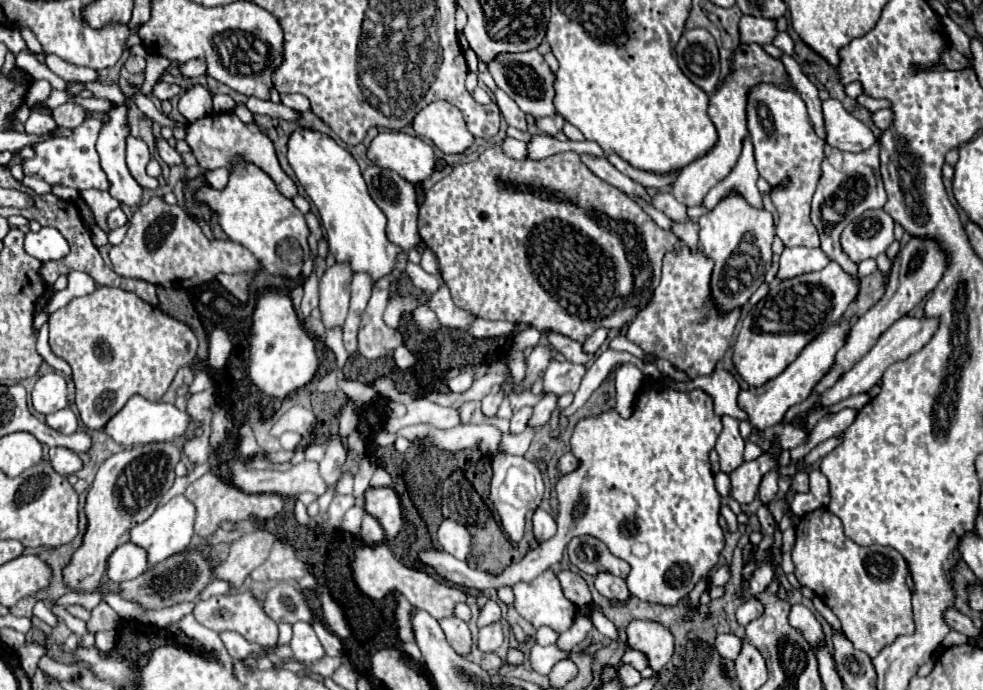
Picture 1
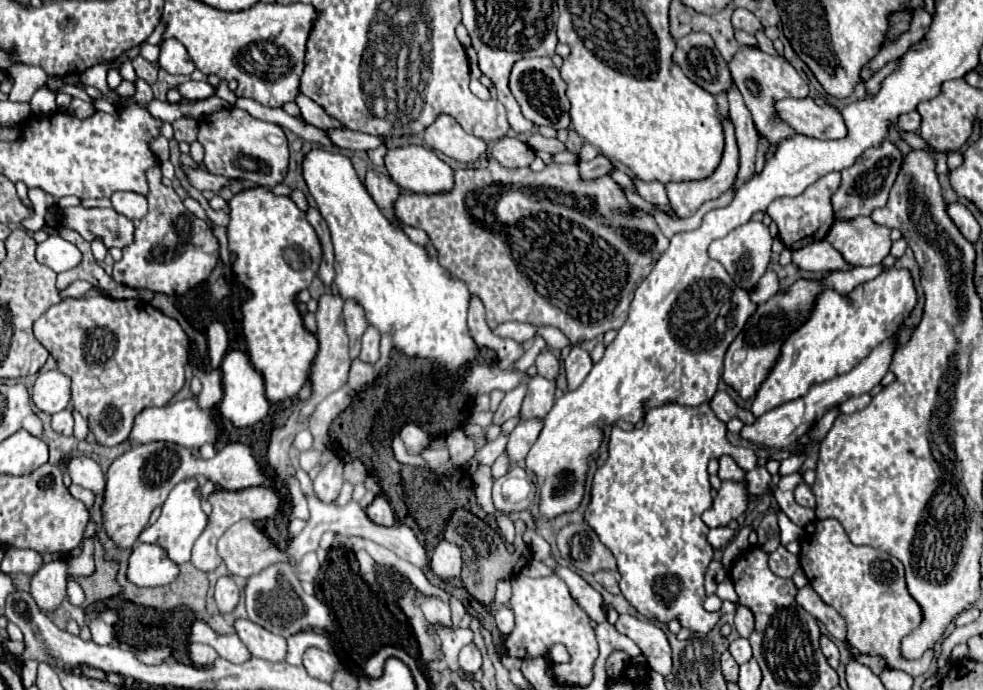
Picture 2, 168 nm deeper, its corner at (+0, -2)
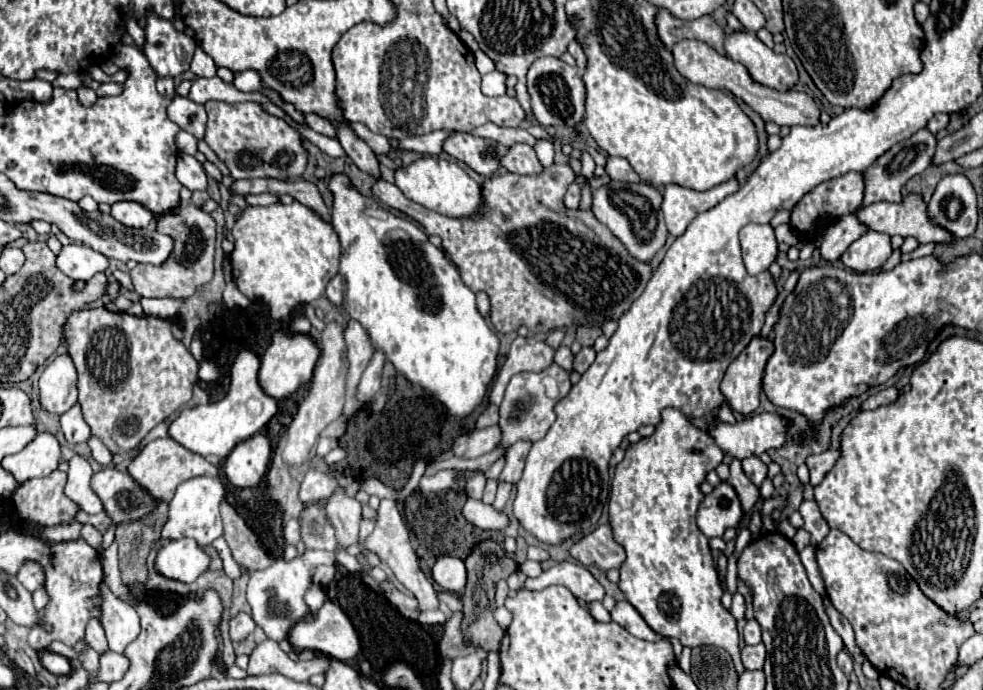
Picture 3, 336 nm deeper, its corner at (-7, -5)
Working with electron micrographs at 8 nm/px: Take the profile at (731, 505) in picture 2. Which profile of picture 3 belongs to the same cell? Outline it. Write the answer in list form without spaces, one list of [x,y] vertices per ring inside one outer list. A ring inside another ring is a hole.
[[[719,483],[699,505],[697,527],[705,537],[723,537],[723,531],[735,527],[741,521],[743,511],[739,509],[739,497],[727,483]]]

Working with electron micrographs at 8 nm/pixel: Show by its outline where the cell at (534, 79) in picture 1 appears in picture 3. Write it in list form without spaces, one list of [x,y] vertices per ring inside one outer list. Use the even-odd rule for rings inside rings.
[[[557,57],[537,59],[527,73],[527,87],[531,93],[531,109],[541,125],[575,127],[585,117],[585,85],[577,67],[567,65]]]

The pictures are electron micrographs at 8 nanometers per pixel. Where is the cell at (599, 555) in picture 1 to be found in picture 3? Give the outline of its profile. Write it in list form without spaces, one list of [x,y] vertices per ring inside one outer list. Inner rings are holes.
[[[599,525],[593,533],[583,537],[571,547],[571,557],[581,565],[595,565],[603,571],[621,567],[625,561],[625,549],[613,539],[611,525]]]

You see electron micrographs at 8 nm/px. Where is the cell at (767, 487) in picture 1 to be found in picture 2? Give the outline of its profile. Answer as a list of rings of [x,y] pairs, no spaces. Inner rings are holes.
[[[760,458],[760,460],[758,460],[758,466],[756,466],[754,470],[750,470],[750,472],[746,472],[746,478],[744,478],[744,480],[746,480],[748,492],[750,492],[752,496],[762,496],[762,494],[766,494],[768,488],[770,488],[772,476],[768,474],[766,468],[762,468],[764,462],[766,462],[766,458]]]

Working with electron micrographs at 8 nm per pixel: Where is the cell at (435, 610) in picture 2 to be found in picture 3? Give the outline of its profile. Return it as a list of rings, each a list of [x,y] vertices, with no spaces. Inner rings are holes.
[[[383,499],[383,501],[381,501],[381,507],[379,507],[379,511],[377,511],[377,525],[375,525],[373,533],[365,539],[365,549],[371,551],[371,553],[375,553],[383,563],[387,563],[387,565],[391,567],[391,571],[395,573],[395,577],[415,595],[415,599],[419,601],[419,609],[421,609],[421,611],[437,609],[437,607],[439,607],[437,591],[435,591],[435,587],[431,585],[431,581],[423,575],[423,571],[419,569],[417,555],[415,555],[413,545],[411,545],[409,529],[405,527],[405,523],[403,523],[403,519],[401,519],[395,501],[389,501],[389,499]]]

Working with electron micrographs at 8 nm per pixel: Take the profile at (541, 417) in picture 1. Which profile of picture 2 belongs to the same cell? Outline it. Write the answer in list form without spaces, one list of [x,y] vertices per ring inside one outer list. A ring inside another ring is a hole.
[[[530,418],[528,422],[520,422],[506,444],[506,452],[510,456],[510,462],[520,462],[526,458],[530,446],[540,436],[540,426],[544,426],[544,418]]]

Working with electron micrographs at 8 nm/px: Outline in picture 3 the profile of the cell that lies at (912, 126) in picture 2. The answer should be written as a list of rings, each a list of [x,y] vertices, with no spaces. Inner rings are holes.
[[[937,113],[937,115],[929,121],[927,129],[929,129],[931,133],[939,133],[939,131],[947,129],[947,125],[949,125],[949,115],[947,115],[947,113]]]

